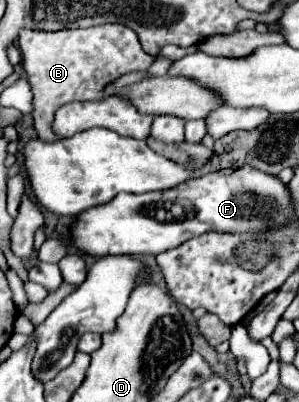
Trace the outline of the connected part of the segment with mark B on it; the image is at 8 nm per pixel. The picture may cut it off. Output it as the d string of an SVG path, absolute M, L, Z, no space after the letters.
M106 23L88 29L64 29L56 33L46 31L20 31L18 45L24 57L24 71L34 93L34 129L44 141L62 139L52 131L54 113L72 101L102 99L102 89L130 71L146 71L152 57L146 55L136 39L136 33L118 23Z

